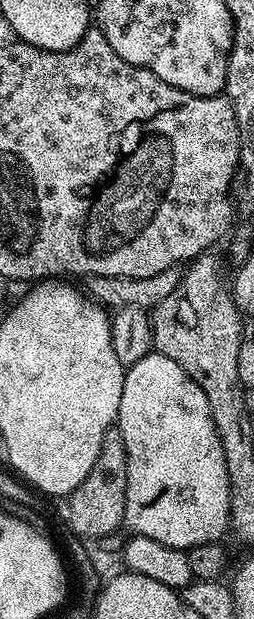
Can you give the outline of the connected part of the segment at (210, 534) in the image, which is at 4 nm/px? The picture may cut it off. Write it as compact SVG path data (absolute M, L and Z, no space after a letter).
M156 351L151 352L143 359L139 359L139 363L126 368L123 399L119 399L119 411L117 412L115 425L123 435L123 447L127 447L127 495L125 496L124 528L126 530L130 529L128 531L130 534L155 539L155 543L160 545L186 551L199 543L221 541L224 538L224 533L227 533L229 529L227 463L223 455L223 447L219 443L219 435L215 431L215 419L211 419L211 407L207 407L207 395L203 395L199 383L195 383L195 379L191 379L191 375L187 375L187 371L183 371L183 367L179 367L179 363L175 363L175 359Z

